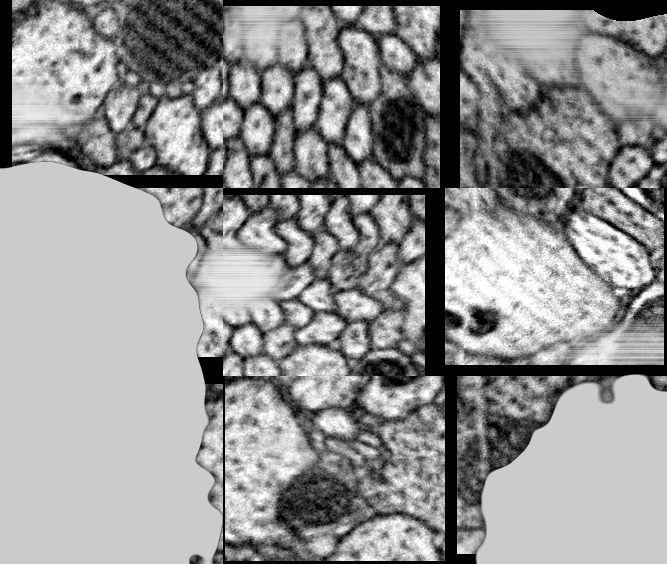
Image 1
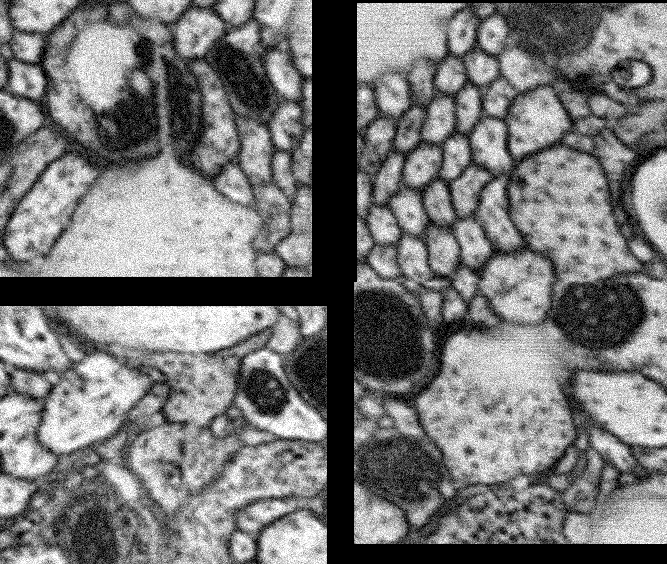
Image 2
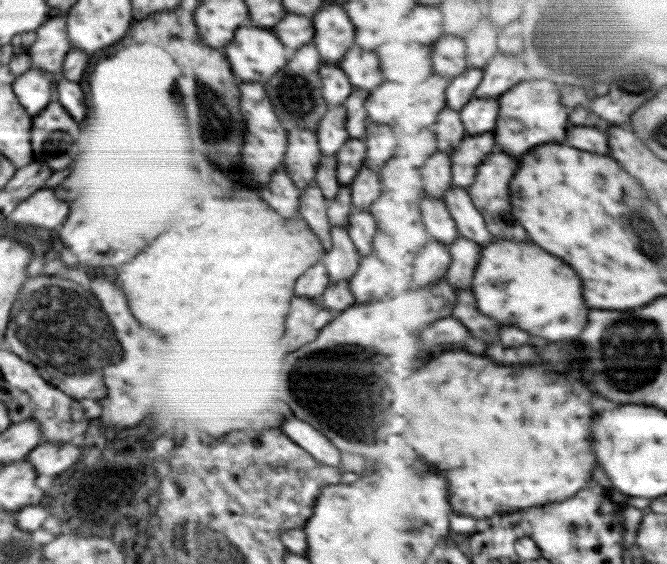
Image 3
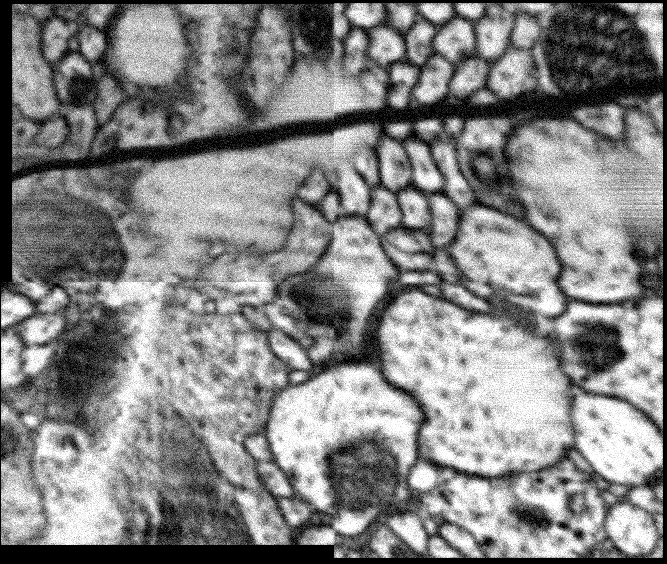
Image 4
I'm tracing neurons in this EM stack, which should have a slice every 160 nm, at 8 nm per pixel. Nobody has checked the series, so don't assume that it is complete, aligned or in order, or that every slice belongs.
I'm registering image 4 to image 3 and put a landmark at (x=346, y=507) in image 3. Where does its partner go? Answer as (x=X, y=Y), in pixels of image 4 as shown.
(x=297, y=411)

